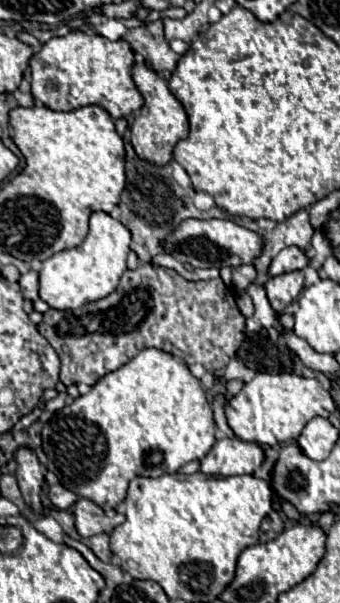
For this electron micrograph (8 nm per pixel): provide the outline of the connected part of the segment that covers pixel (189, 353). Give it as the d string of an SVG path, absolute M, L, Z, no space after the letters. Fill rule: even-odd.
M141 264L137 270L123 274L113 294L85 304L81 312L47 310L39 332L59 354L61 382L65 386L79 382L93 386L143 348L165 350L187 364L199 362L211 372L225 368L243 342L245 318L235 304L233 290L229 290L221 278L189 282L175 270Z

